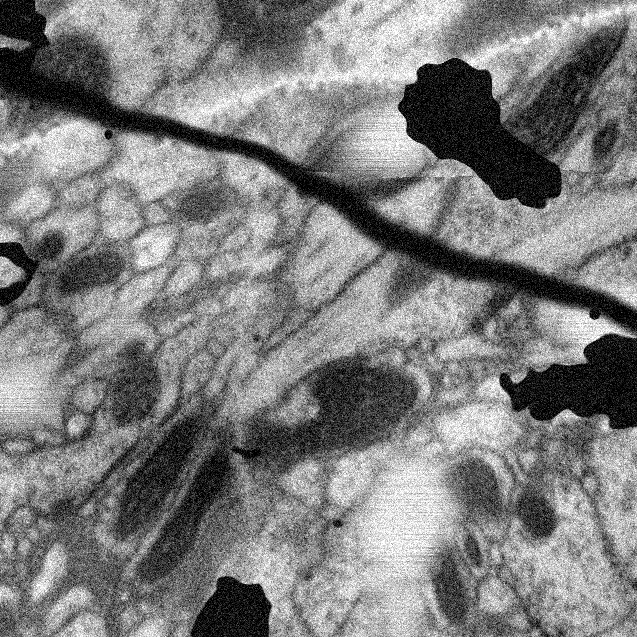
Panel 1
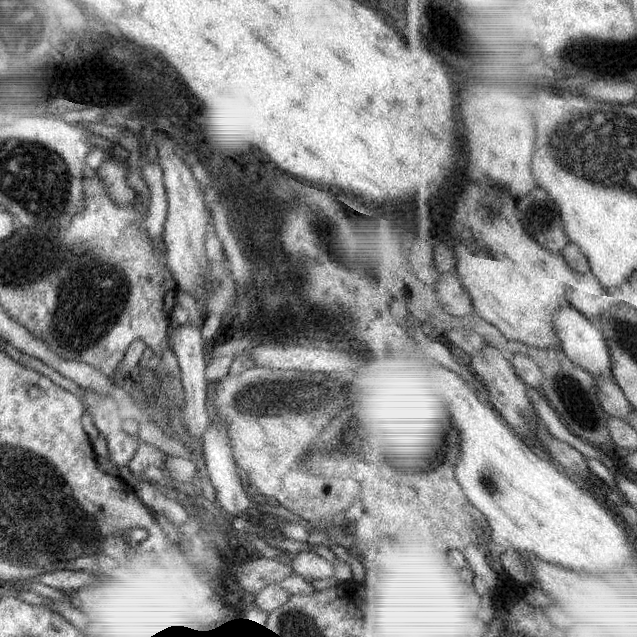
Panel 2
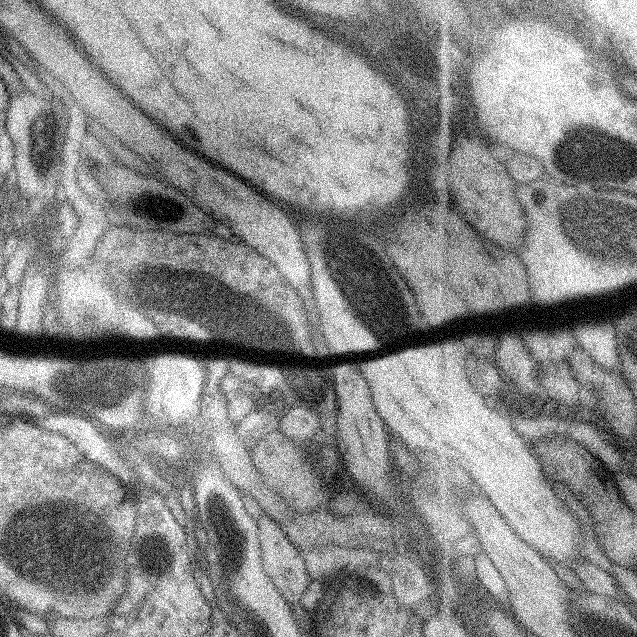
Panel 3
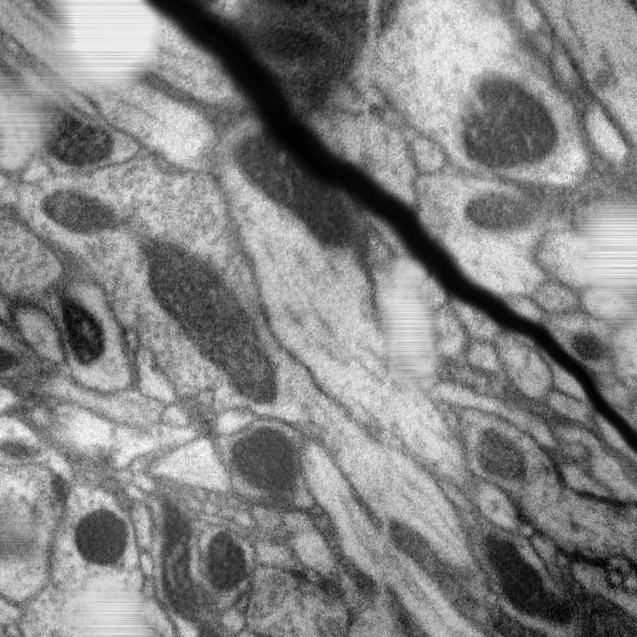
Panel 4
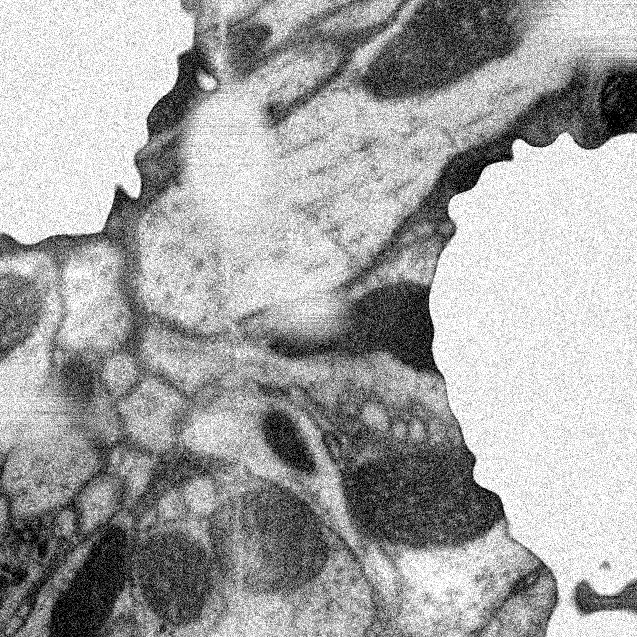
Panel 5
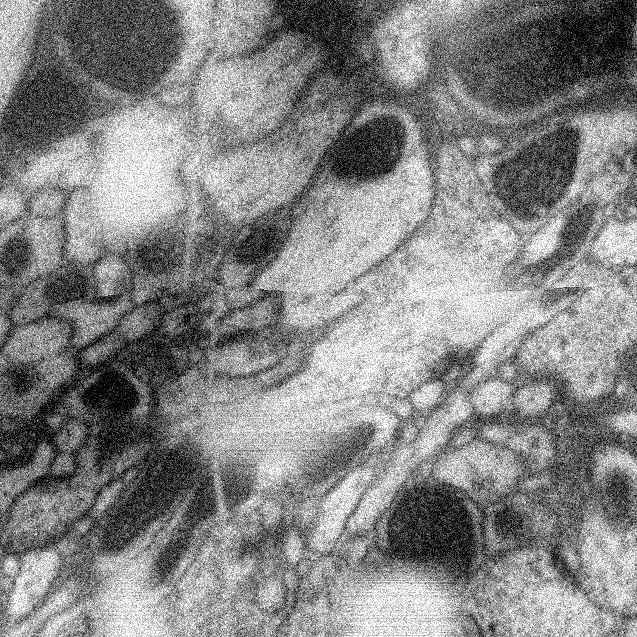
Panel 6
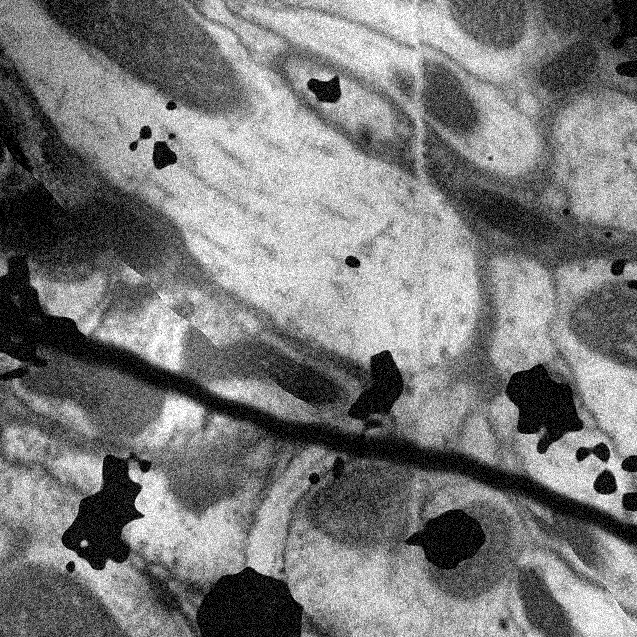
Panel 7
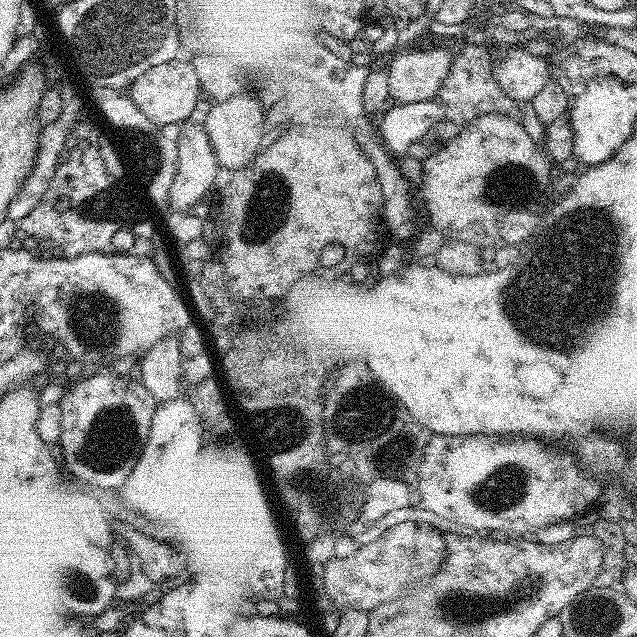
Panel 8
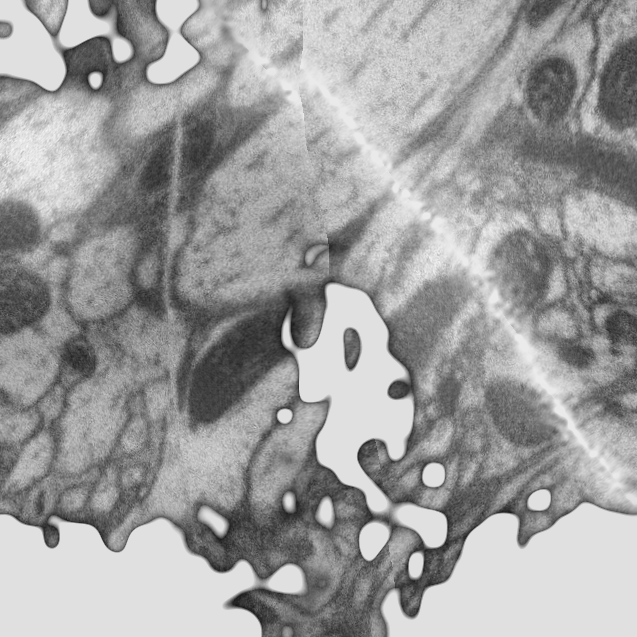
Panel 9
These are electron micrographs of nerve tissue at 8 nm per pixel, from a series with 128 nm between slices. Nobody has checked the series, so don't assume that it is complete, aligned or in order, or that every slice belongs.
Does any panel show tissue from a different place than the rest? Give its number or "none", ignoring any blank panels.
8

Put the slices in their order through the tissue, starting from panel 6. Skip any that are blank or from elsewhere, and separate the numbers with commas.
6, 1, 4, 3, 9, 2, 7, 5

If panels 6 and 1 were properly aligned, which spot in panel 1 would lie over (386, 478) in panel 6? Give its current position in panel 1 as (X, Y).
(426, 433)

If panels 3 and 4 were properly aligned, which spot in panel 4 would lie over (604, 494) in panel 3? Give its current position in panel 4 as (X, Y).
(554, 478)

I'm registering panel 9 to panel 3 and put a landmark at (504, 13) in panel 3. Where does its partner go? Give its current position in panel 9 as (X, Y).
(130, 73)

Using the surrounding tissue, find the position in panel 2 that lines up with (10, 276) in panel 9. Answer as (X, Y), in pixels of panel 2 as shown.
(569, 111)

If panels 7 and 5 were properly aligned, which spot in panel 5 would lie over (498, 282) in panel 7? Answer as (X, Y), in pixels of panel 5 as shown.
(139, 250)

